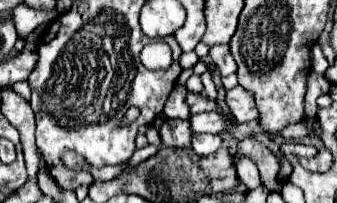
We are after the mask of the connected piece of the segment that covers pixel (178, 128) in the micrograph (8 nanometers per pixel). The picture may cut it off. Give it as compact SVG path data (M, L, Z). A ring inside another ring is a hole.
M166 120L160 128L160 136L166 148L188 148L192 140L192 128L188 120Z

